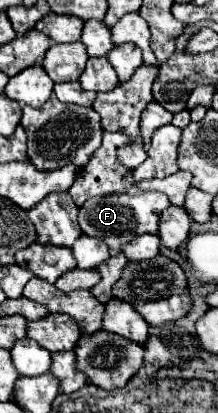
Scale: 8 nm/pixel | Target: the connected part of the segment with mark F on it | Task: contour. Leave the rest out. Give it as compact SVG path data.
M138 188L124 192L124 194L108 194L108 196L96 196L84 202L78 212L78 224L86 236L102 238L106 246L110 248L110 256L120 254L122 244L134 240L142 234L158 234L158 222L160 212L164 212L170 206L170 200L162 192L142 192Z

